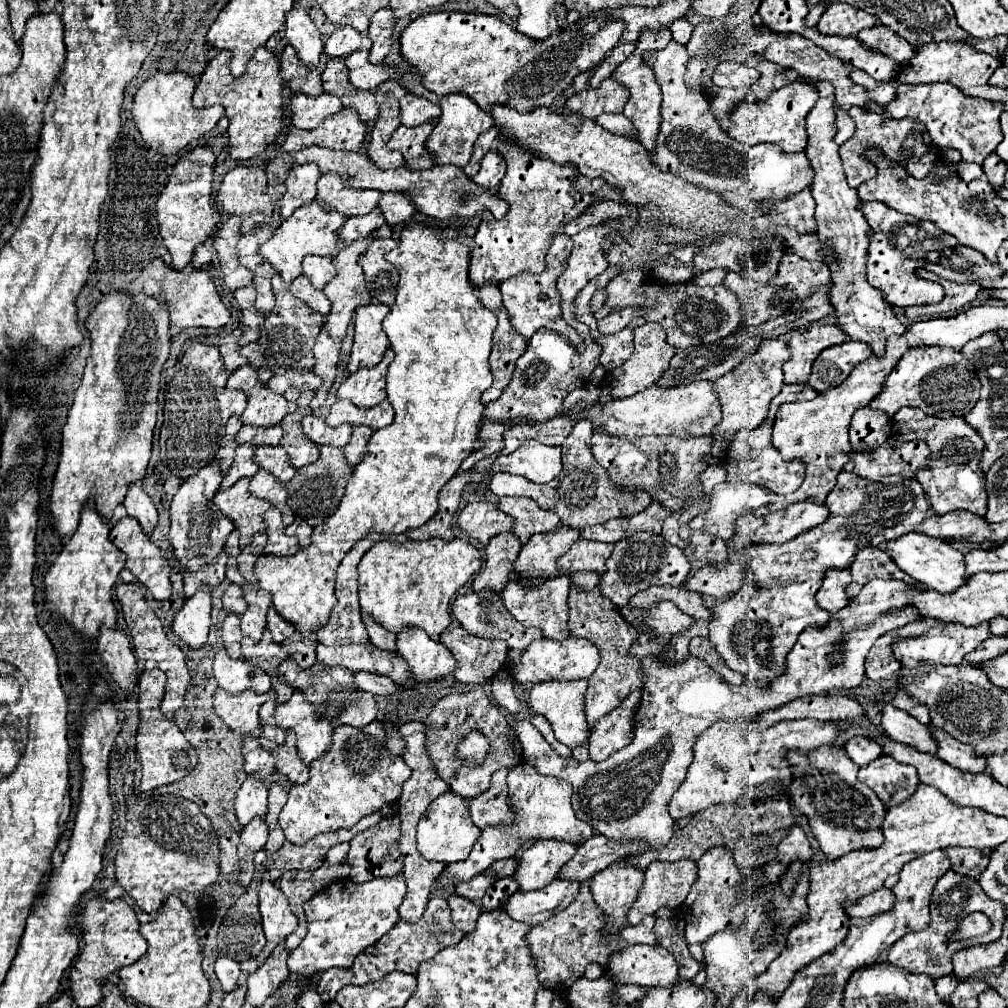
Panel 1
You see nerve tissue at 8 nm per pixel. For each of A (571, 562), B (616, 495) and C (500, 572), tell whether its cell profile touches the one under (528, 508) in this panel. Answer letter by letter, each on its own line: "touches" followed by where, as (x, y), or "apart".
A: apart
B: touches (535, 502)
C: touches (516, 536)

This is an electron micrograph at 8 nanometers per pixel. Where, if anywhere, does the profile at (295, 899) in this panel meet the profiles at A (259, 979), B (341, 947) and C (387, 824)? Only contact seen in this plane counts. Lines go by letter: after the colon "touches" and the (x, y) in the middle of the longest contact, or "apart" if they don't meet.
A: touches (285, 946)
B: touches (305, 913)
C: touches (350, 867)

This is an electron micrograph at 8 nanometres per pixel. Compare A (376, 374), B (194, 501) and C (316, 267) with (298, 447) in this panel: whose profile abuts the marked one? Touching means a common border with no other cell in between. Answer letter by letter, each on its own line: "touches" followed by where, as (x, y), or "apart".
A: apart
B: apart
C: apart

